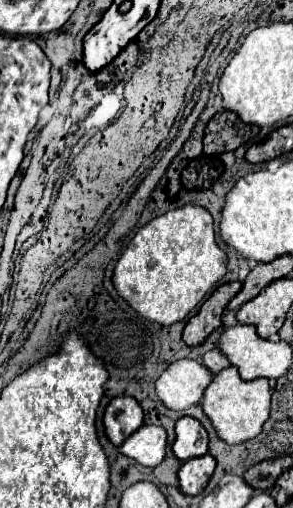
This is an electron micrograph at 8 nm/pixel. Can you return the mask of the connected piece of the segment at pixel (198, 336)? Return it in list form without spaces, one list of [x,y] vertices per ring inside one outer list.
[[[231,281],[231,283],[223,283],[219,285],[213,295],[201,305],[199,313],[193,315],[183,331],[183,341],[189,347],[195,347],[199,343],[205,341],[205,337],[215,331],[217,327],[221,327],[221,313],[227,307],[227,303],[241,291],[241,283],[239,281]]]

